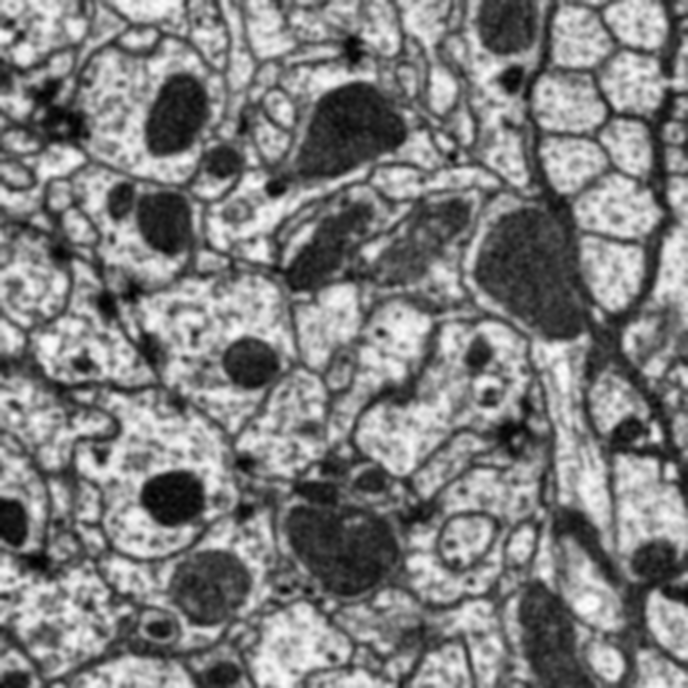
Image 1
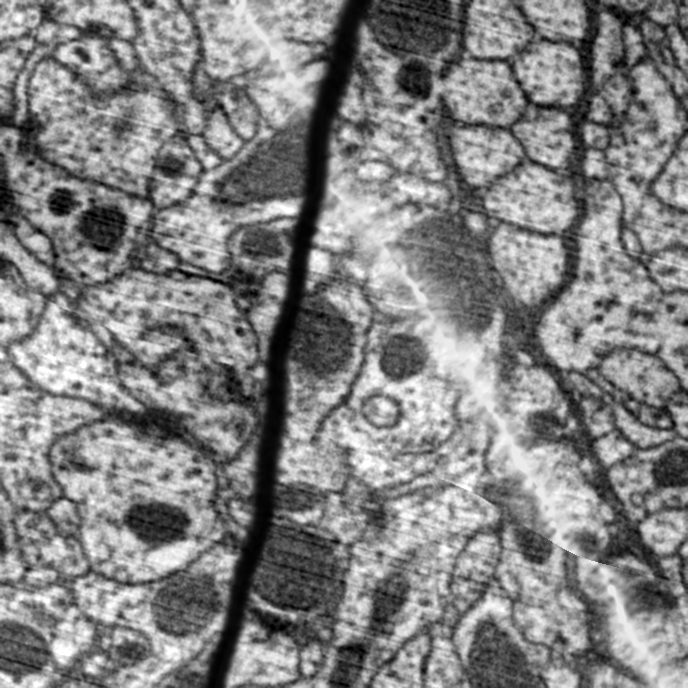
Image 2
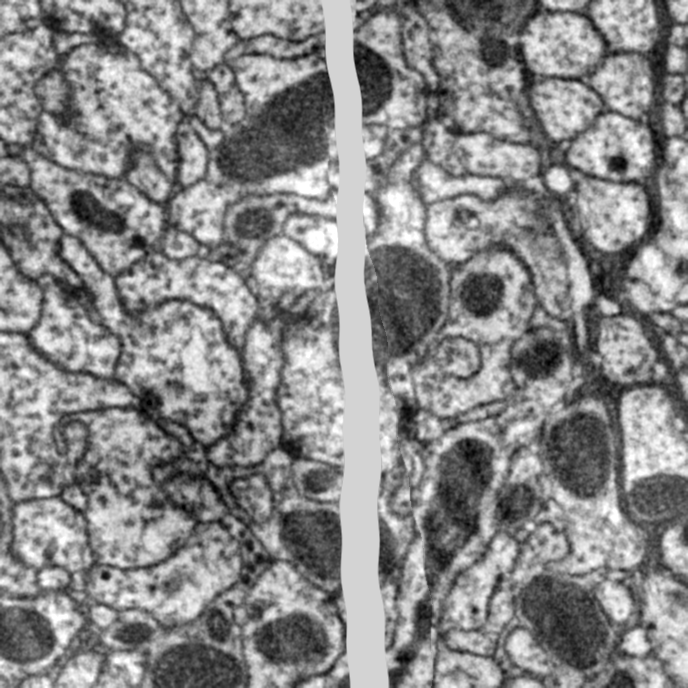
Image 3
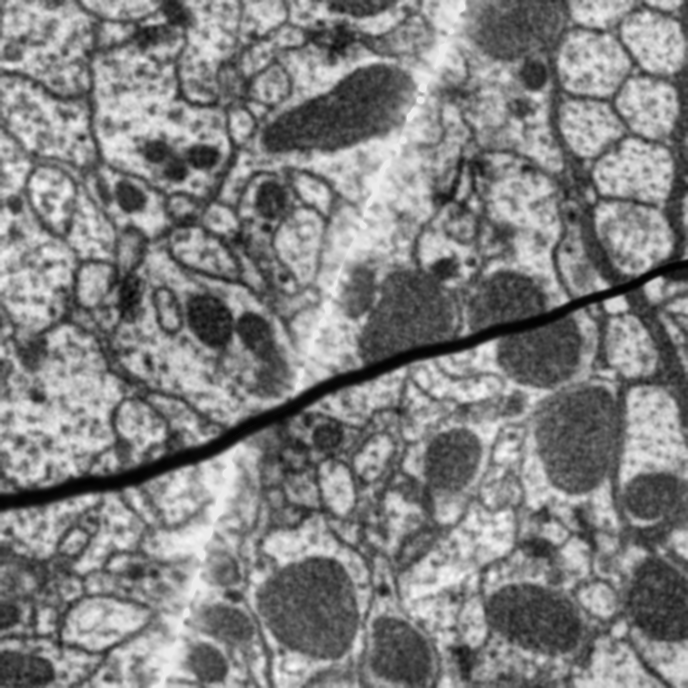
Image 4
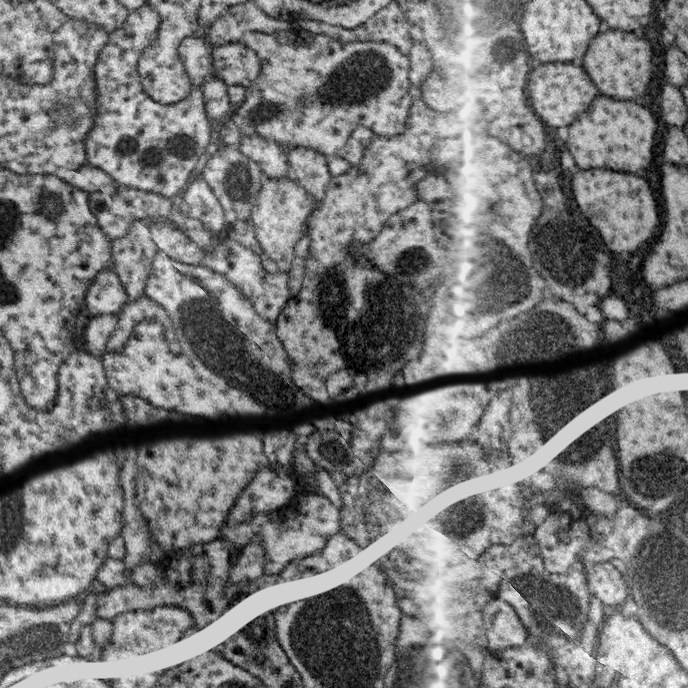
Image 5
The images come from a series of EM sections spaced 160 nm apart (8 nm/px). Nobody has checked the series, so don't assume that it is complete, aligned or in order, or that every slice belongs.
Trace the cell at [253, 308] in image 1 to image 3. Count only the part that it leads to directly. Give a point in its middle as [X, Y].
[156, 278]

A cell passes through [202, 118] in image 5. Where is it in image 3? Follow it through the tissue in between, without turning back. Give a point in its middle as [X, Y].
[116, 106]

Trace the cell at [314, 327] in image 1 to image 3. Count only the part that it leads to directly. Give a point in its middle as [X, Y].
[285, 269]

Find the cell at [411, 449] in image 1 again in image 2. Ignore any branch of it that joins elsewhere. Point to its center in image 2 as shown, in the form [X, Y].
[415, 360]

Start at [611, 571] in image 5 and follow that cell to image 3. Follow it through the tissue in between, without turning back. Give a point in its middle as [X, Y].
[619, 603]

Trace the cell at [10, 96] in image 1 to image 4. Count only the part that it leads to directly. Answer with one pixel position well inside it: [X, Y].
[30, 28]

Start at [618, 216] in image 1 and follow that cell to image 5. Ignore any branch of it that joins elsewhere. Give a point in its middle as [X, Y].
[617, 135]

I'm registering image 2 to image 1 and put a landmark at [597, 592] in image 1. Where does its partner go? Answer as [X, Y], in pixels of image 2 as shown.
[545, 618]

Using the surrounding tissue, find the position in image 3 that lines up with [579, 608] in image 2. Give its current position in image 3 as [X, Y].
[622, 532]

